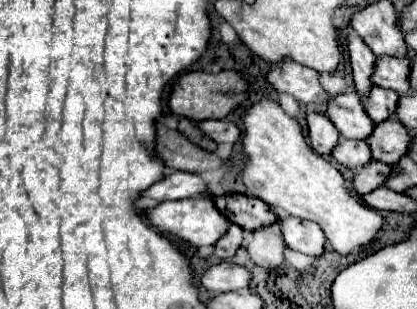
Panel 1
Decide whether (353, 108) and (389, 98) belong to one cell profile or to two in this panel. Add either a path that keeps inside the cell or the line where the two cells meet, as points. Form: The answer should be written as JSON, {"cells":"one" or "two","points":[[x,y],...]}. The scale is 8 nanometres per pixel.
{"cells":"two","points":[[363,99],[362,102],[367,115],[376,124]]}

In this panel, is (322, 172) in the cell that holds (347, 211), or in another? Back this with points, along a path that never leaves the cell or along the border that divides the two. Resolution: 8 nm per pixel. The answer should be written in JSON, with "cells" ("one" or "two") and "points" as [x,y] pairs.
{"cells":"one","points":[[334,192]]}

